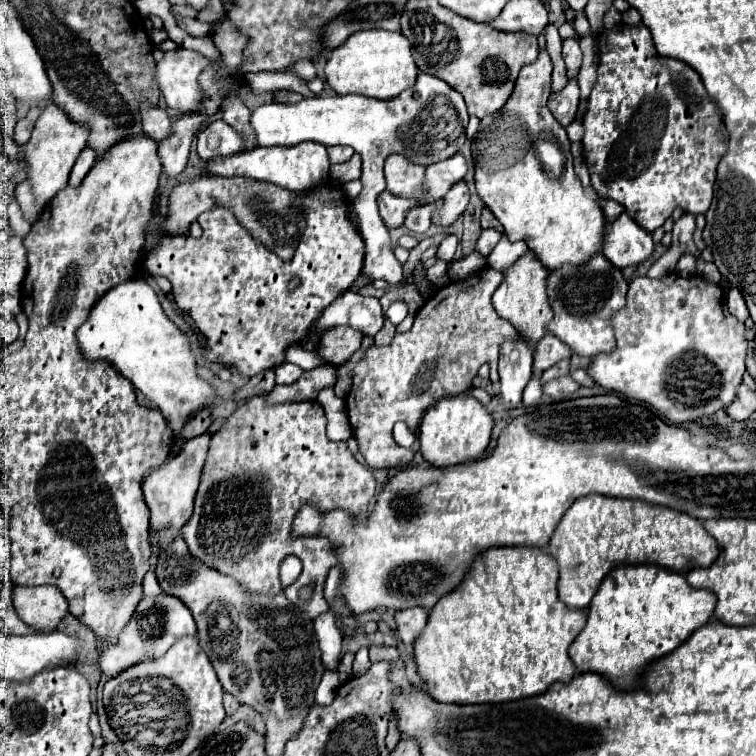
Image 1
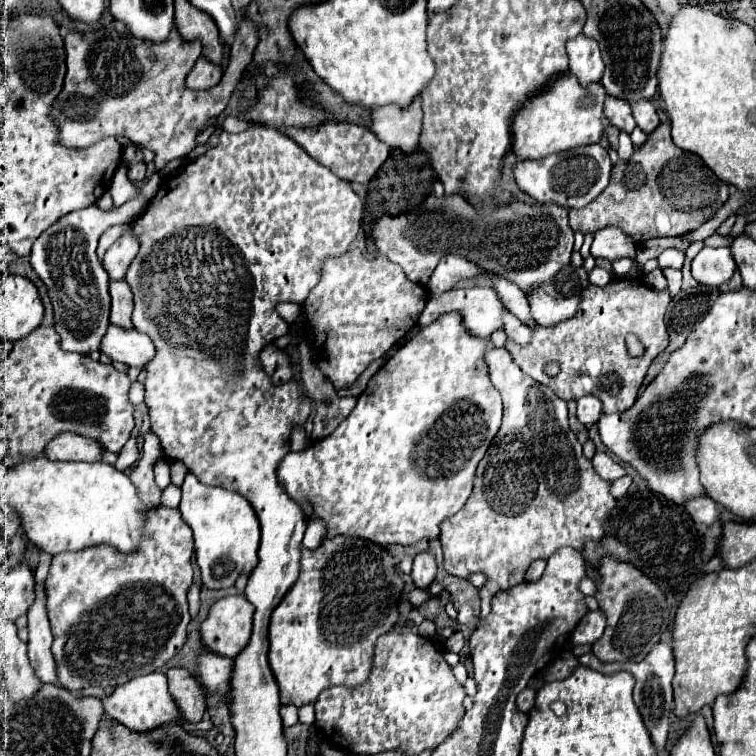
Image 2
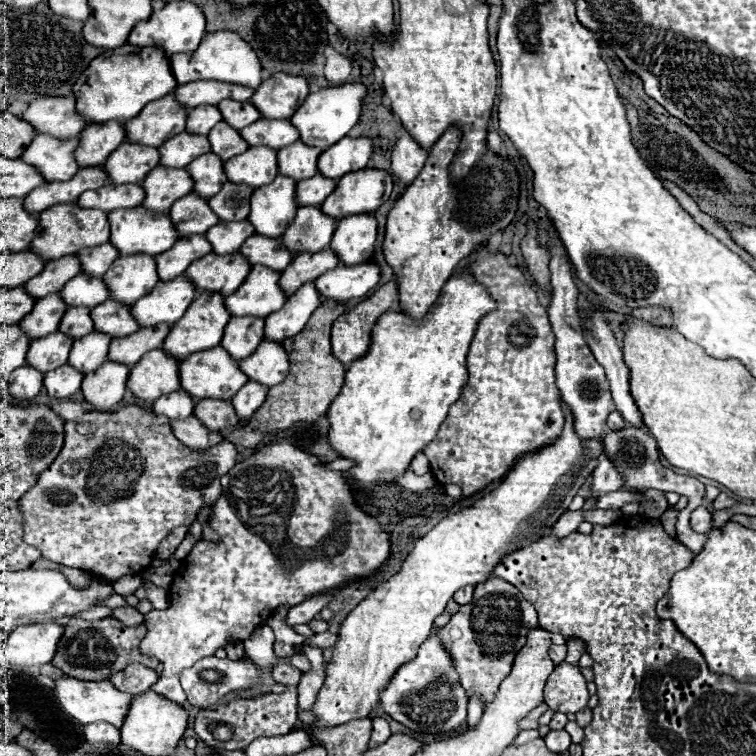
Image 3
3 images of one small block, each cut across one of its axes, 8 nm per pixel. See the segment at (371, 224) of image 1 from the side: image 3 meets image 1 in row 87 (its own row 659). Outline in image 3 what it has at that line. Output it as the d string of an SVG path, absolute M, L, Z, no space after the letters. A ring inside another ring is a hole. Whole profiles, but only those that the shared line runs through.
M430 634L420 646L418 656L394 674L390 684L380 694L380 702L396 722L422 734L458 732L466 722L468 698L458 682L454 664L436 634Z

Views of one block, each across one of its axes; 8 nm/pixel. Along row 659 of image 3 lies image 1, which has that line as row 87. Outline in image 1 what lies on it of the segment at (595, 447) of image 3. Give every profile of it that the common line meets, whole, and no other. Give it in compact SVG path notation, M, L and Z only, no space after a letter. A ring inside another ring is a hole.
M366 30L352 34L342 46L330 52L326 82L336 94L360 94L378 100L392 100L416 84L420 70L412 58L410 42L400 32Z

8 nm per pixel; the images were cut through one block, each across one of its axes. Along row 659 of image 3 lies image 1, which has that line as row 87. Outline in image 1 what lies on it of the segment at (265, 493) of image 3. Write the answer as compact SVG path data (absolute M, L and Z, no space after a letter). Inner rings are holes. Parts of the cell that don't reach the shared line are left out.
M176 48L164 52L164 58L156 62L154 80L170 110L190 114L202 106L206 96L204 90L200 90L198 78L208 66L208 58L194 50Z

